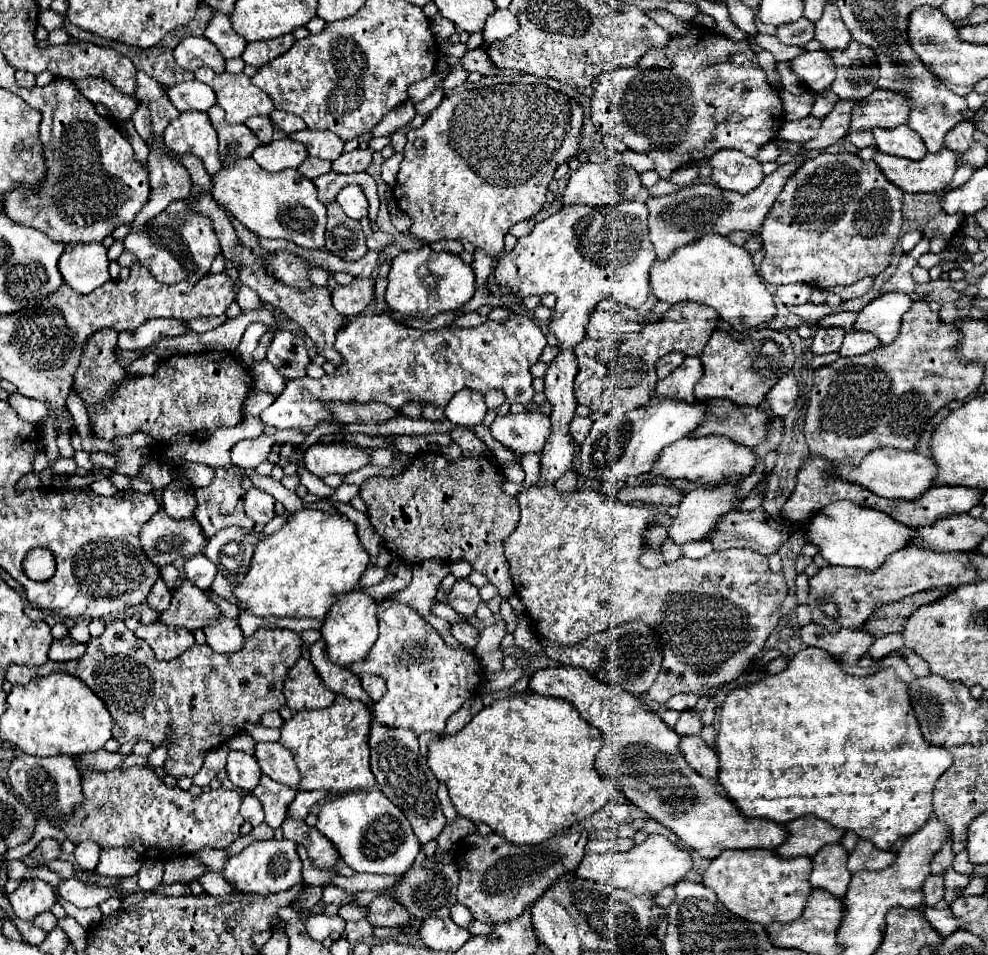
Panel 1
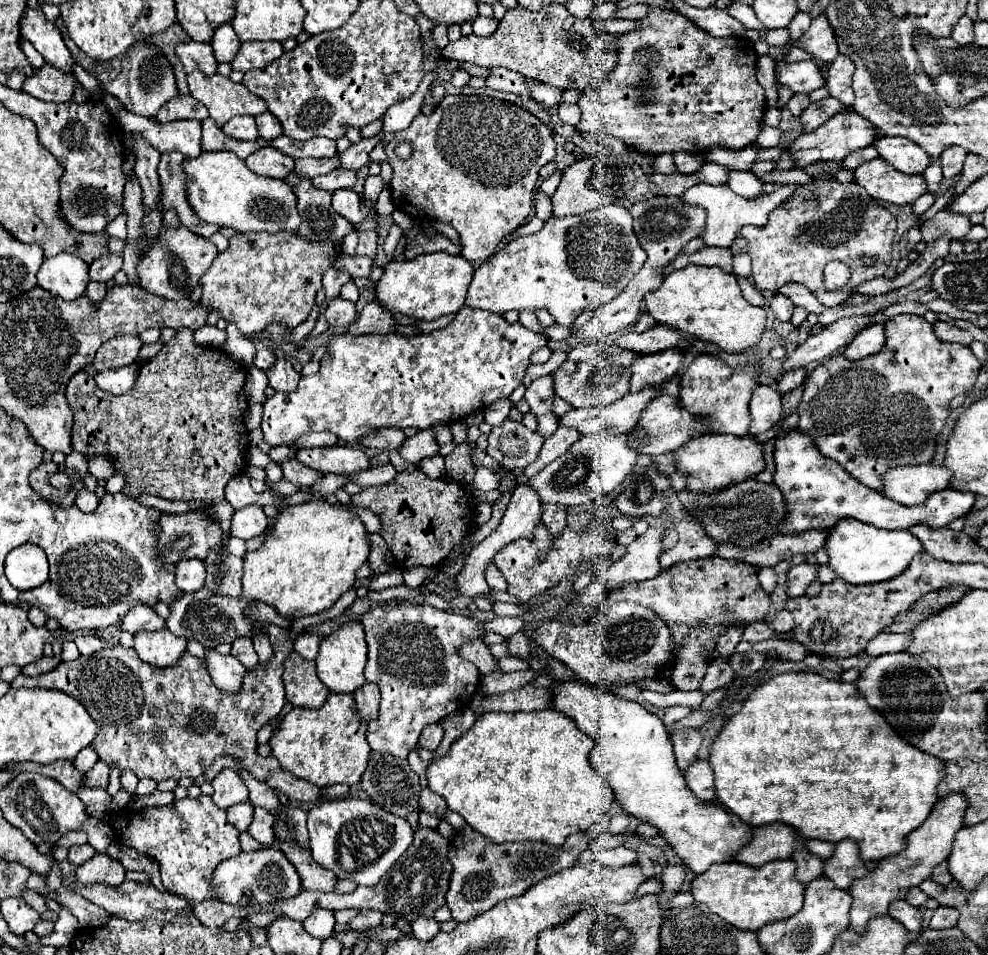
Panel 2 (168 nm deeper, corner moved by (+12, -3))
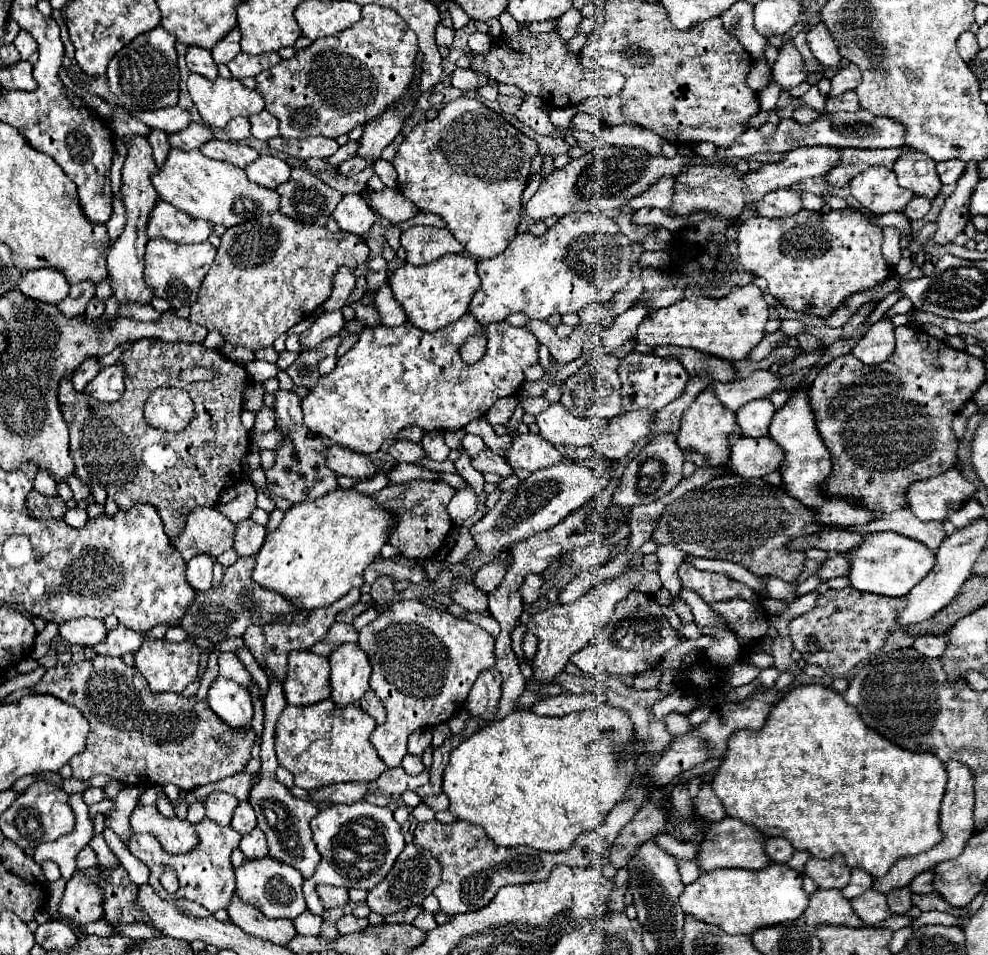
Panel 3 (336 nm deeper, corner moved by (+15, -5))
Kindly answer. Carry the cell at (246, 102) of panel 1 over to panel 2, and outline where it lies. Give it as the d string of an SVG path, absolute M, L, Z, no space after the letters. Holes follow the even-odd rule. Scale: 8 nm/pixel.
M202 71L188 75L190 93L208 107L210 117L222 127L236 115L260 115L266 111L266 103L250 93L242 83L232 83L228 77L214 73L206 77Z

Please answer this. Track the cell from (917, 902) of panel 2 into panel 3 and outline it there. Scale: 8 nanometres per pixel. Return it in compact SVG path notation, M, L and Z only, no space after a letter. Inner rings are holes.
M909 887L895 889L893 893L887 895L887 901L889 901L889 909L893 909L893 913L905 915L911 909L911 891L909 891Z

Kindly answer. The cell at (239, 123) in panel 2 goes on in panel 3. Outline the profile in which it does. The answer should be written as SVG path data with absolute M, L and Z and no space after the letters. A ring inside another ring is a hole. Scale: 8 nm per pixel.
M235 117L231 119L227 125L225 125L225 135L231 139L231 141L241 141L241 139L247 139L251 137L249 133L249 121L245 117Z

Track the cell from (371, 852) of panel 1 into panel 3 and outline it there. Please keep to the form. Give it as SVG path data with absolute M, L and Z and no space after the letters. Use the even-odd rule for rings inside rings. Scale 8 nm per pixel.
M367 801L353 805L331 805L311 819L313 841L321 853L317 867L317 885L337 885L345 889L373 889L393 867L399 853L405 849L401 825L393 819L387 807L377 807Z

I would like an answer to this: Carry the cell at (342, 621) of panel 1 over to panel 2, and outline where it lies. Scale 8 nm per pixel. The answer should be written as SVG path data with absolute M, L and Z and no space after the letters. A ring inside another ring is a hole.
M348 621L328 637L320 641L320 651L316 657L318 677L320 681L336 693L354 693L356 687L364 685L364 665L366 665L366 641L364 641L364 627L360 621Z

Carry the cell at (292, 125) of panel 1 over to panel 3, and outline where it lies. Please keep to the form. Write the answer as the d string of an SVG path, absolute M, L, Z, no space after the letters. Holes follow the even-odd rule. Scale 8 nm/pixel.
M261 111L257 115L251 115L249 123L251 123L251 135L255 139L269 141L279 135L279 121L277 121L277 117L269 115L269 111Z

